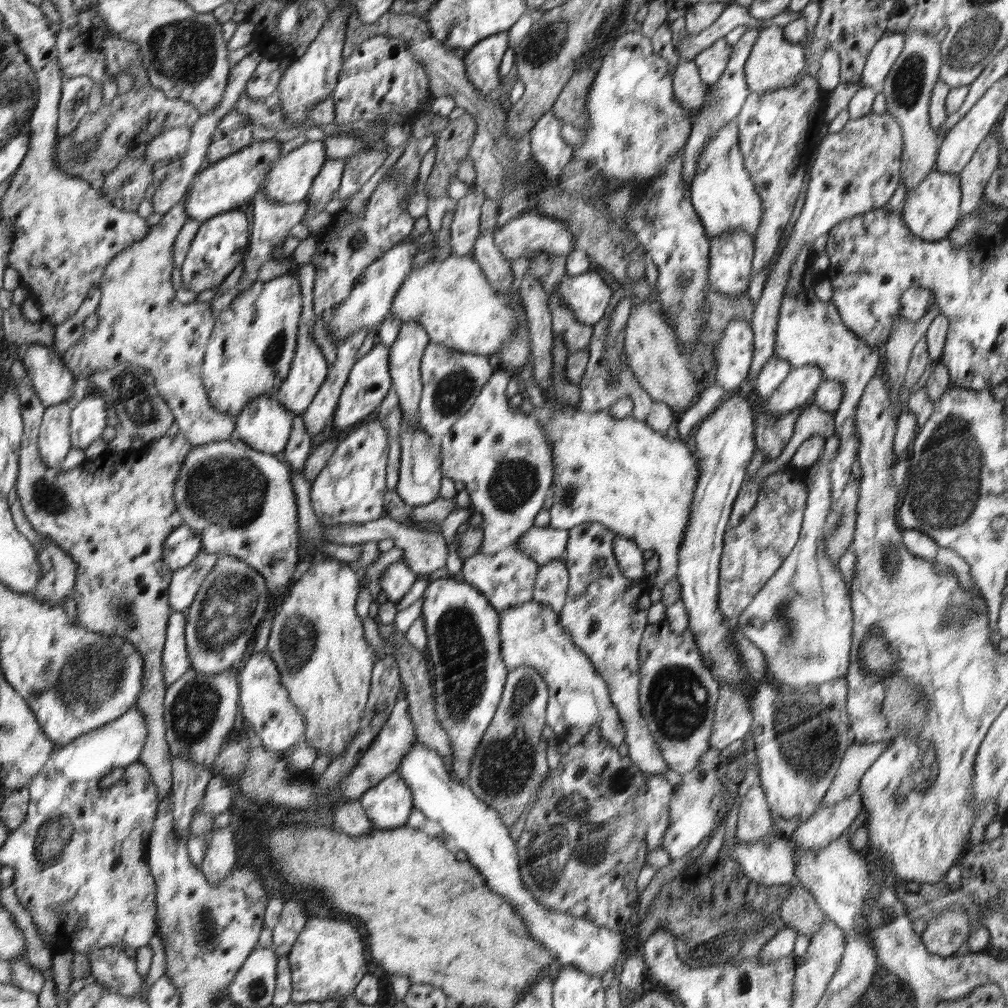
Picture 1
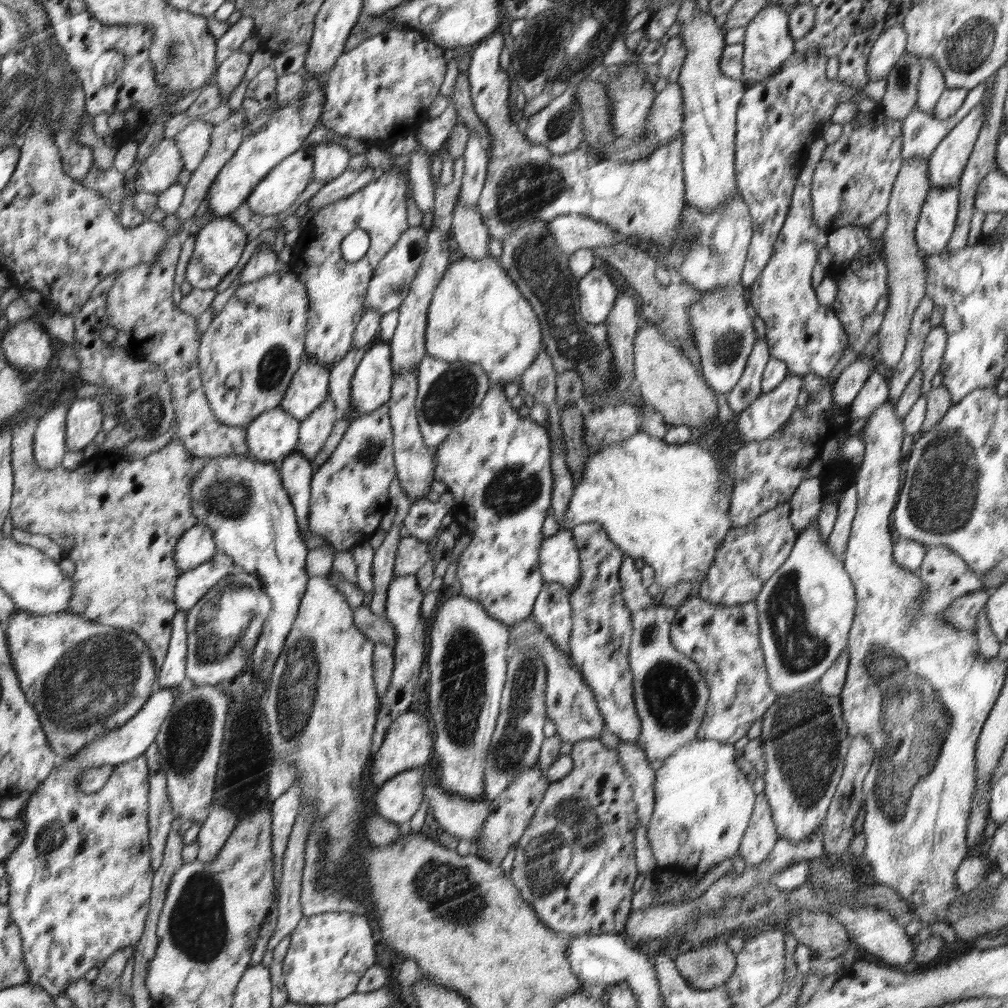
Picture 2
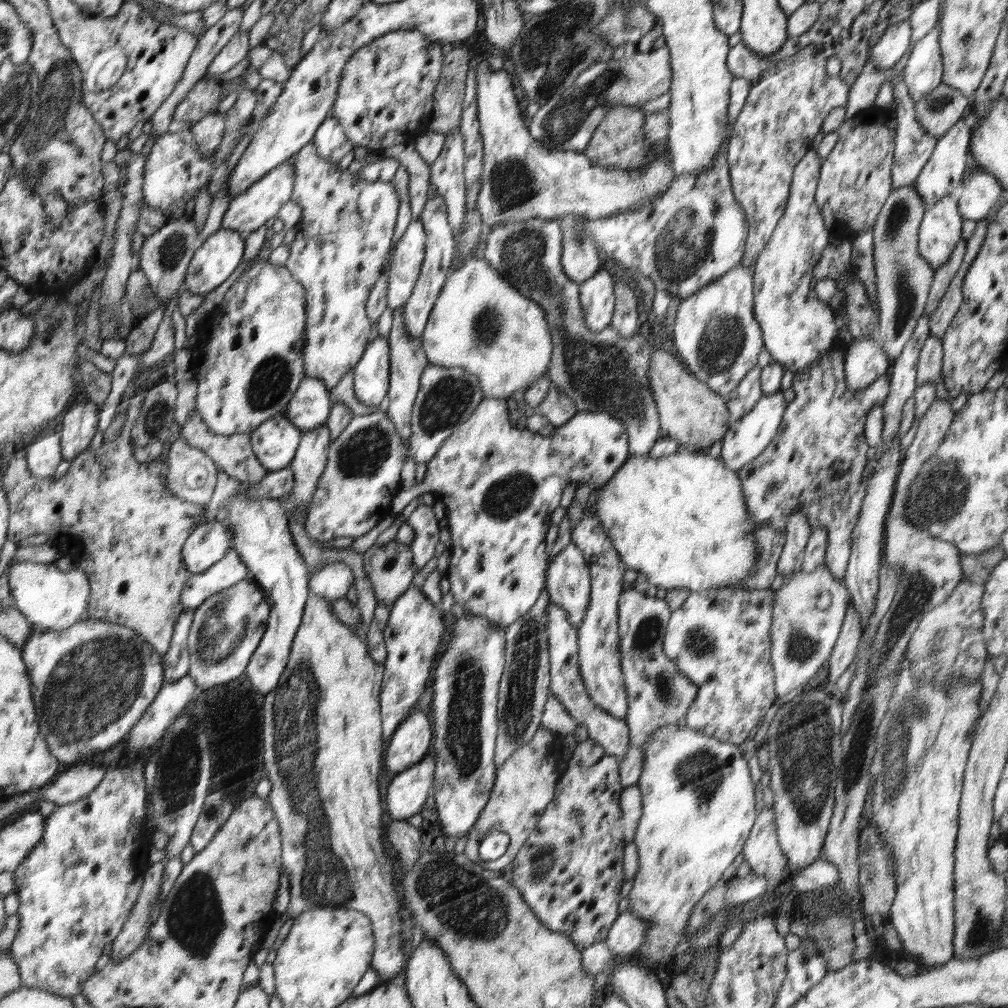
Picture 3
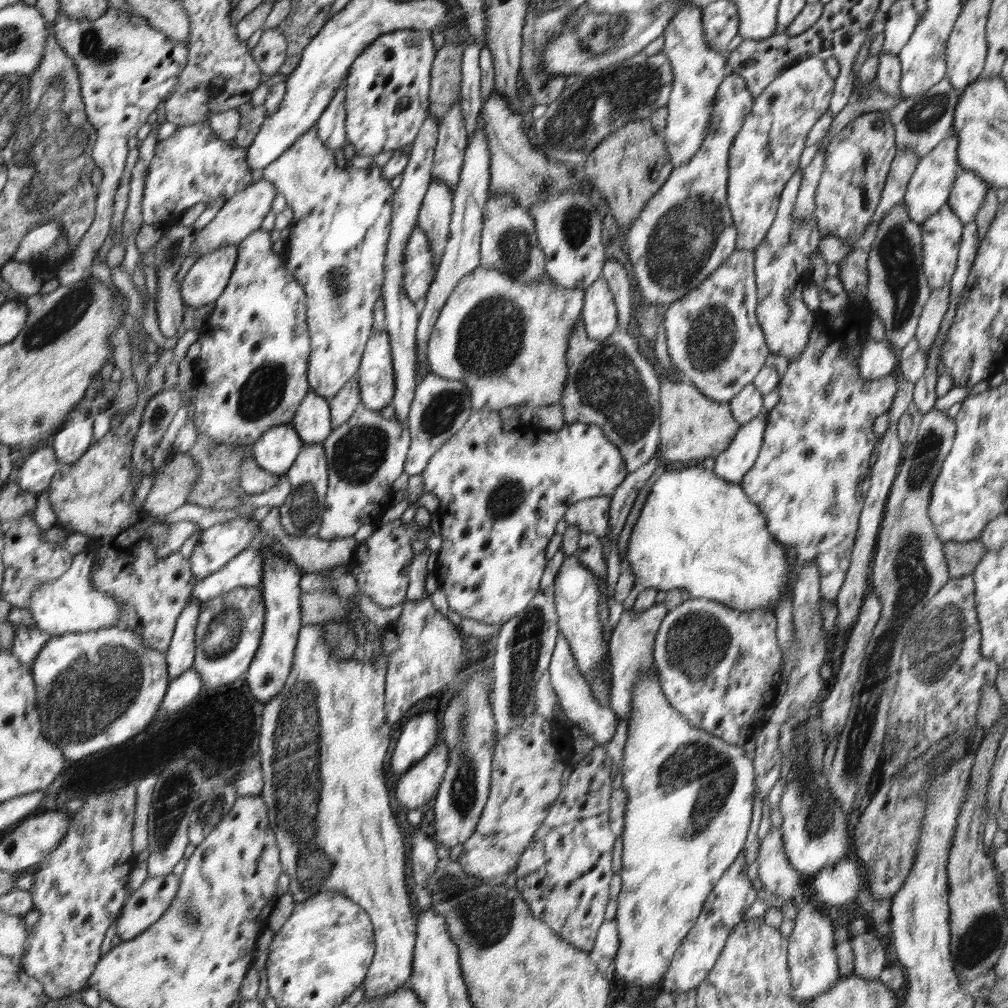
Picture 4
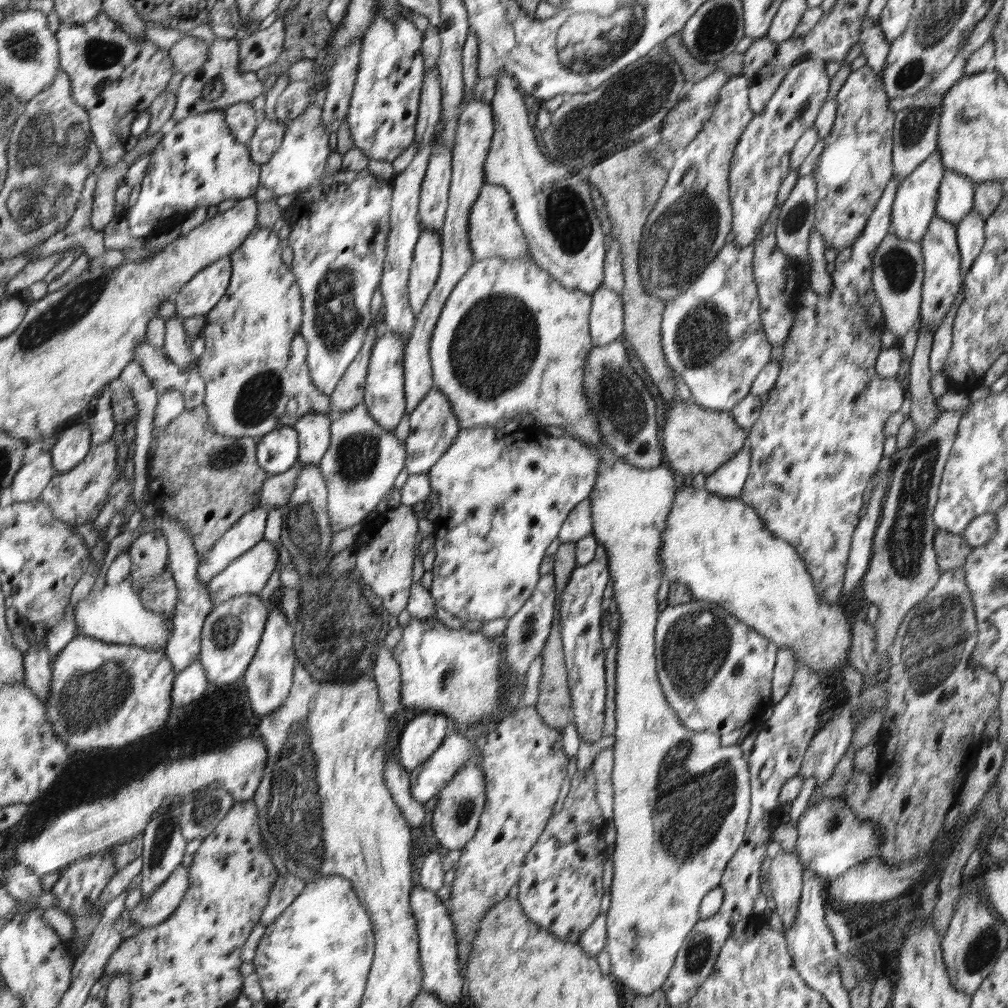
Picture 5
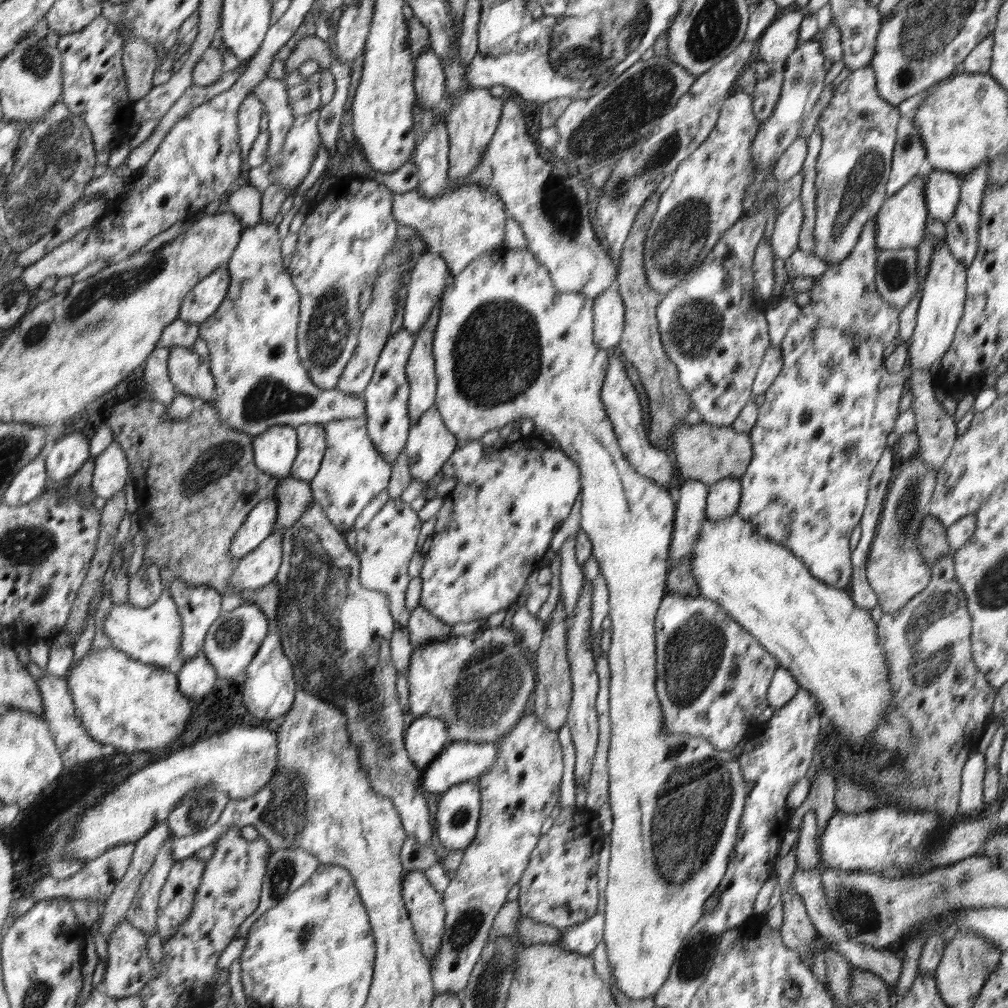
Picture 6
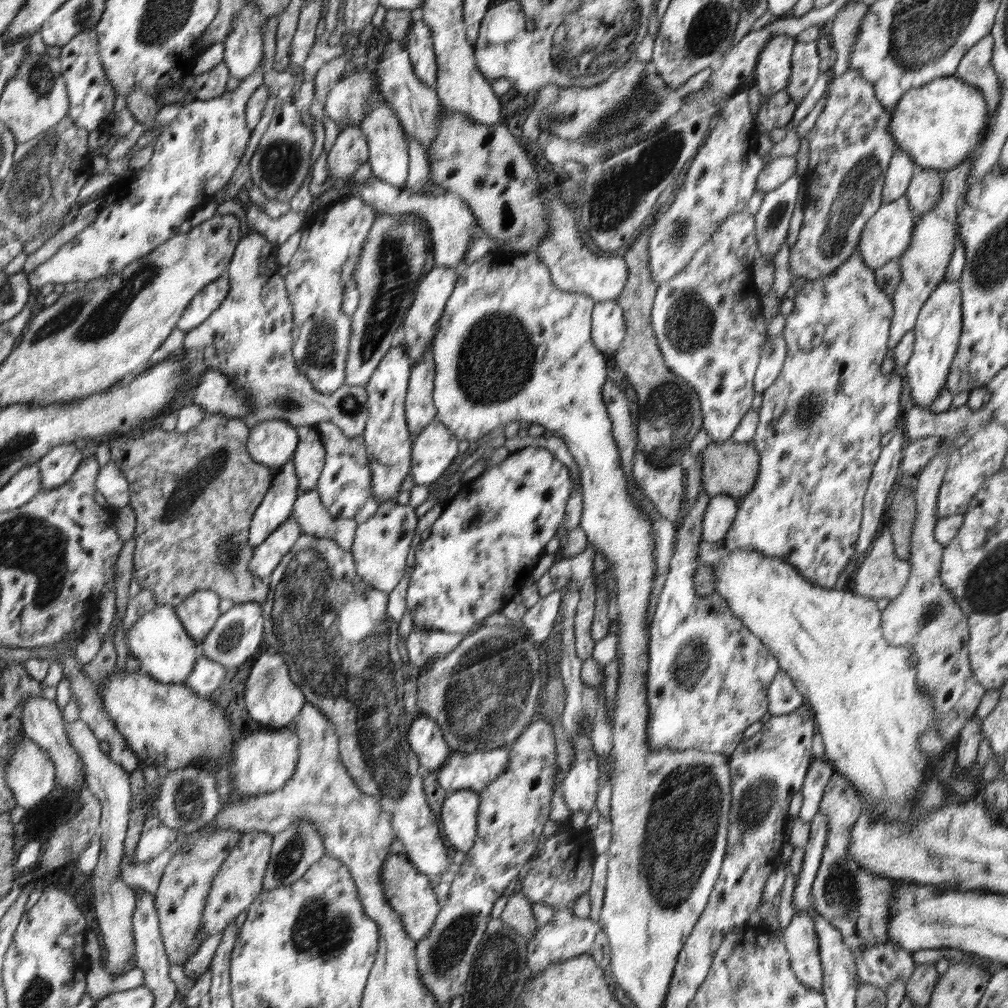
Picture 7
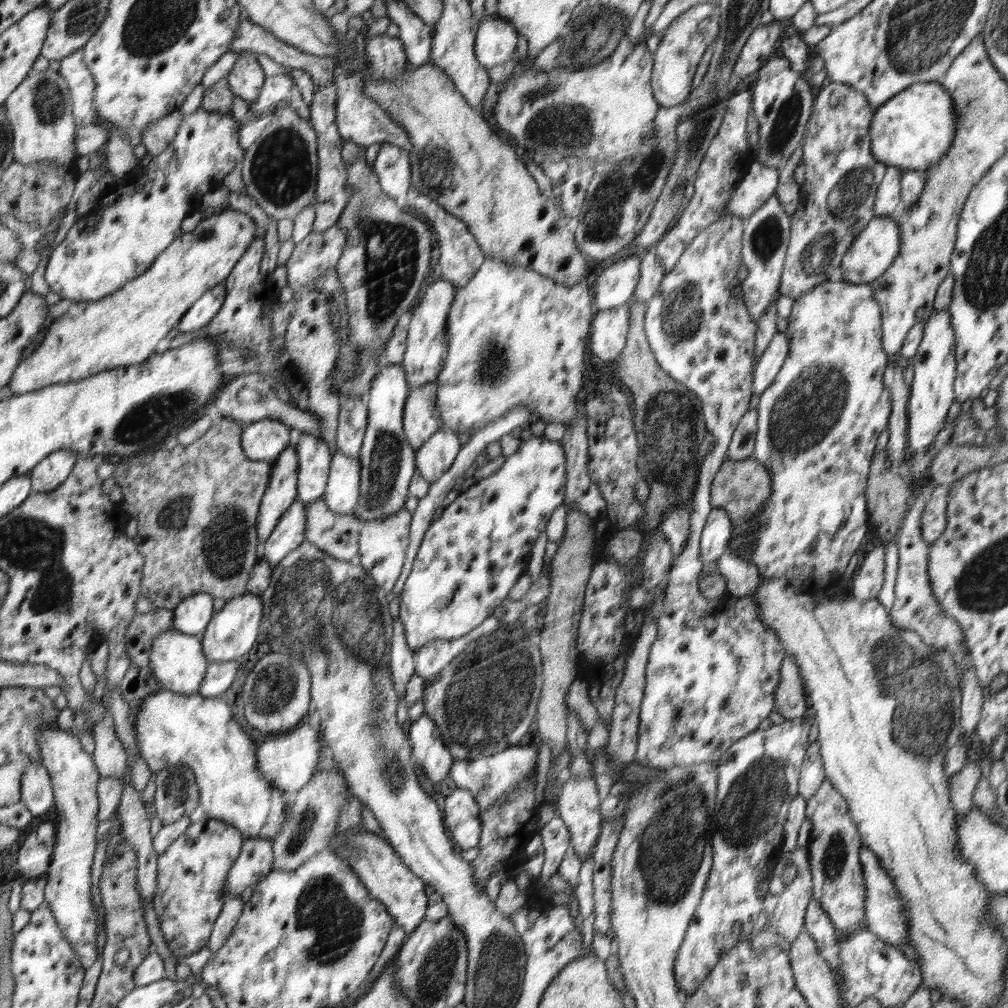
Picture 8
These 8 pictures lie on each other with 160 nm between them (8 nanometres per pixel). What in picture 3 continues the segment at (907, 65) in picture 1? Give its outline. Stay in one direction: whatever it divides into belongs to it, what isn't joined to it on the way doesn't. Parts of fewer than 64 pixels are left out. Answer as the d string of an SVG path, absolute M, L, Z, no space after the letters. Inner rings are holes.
M915 183L901 186L889 195L871 228L880 324L877 342L891 361L900 356L908 343L918 319L924 313L933 283L935 270L922 258L918 248L918 233L926 210L926 204L916 193Z

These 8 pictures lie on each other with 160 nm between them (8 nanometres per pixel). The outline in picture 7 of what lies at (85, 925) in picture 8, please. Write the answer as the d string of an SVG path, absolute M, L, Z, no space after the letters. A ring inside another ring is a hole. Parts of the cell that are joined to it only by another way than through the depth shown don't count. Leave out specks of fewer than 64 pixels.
M41 696L27 698L23 705L23 731L32 742L38 743L43 750L50 751L50 757L54 759L57 769L56 786L78 792L85 784L85 772L83 769L83 759L71 747L71 741L66 731L66 722L62 717L62 712L55 700L46 699Z

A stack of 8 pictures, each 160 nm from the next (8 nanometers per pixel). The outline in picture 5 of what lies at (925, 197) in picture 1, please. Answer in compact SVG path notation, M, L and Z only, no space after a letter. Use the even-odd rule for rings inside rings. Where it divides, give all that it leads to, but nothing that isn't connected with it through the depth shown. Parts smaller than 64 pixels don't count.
M940 217L932 218L923 239L921 240L923 254L923 287L921 290L921 307L918 328L936 332L939 324L952 308L955 296L961 290L963 276L961 275L961 256L957 245L955 223L948 222Z

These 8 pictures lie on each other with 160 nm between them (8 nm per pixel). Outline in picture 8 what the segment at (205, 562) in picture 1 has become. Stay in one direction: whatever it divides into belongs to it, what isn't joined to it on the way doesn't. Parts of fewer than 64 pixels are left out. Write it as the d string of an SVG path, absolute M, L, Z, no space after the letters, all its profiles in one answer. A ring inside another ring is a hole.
M296 500L280 517L271 537L262 544L261 549L264 550L262 556L264 561L270 564L271 569L278 566L280 561L292 553L292 550L296 550L305 542L307 507L302 501Z

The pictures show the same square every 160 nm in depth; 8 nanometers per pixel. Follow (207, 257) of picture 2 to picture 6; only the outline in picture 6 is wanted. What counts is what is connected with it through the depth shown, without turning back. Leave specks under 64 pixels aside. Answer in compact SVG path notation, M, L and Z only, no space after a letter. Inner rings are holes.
M227 267L215 270L203 278L191 292L184 297L180 309L180 320L187 324L201 323L219 309L230 291L231 273Z

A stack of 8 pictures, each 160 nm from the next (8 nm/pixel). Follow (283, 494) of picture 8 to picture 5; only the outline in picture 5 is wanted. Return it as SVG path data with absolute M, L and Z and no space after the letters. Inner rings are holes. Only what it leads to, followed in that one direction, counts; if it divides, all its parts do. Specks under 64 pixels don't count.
M259 506L240 517L240 520L223 534L223 538L208 550L204 559L199 561L199 581L207 585L212 578L223 573L233 561L243 557L263 541L267 514L268 509Z

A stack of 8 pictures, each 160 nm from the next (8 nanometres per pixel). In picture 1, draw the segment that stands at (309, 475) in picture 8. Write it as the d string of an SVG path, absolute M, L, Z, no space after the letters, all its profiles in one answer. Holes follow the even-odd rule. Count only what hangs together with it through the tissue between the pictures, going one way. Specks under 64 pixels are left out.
M300 263L299 269L299 285L301 286L302 293L302 312L299 320L298 334L296 340L296 351L288 373L284 382L280 385L278 392L274 397L283 404L289 411L295 414L301 414L310 406L314 400L316 393L320 390L323 380L327 377L329 371L329 364L325 354L316 344L312 332L314 330L313 322L313 288L315 280L314 264Z

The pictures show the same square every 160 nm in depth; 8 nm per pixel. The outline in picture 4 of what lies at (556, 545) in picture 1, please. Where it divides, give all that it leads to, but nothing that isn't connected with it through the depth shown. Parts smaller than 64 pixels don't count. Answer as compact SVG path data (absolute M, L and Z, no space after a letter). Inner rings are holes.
M577 553L563 560L554 582L559 634L570 642L574 657L578 661L579 670L587 678L588 684L591 684L596 702L600 706L610 706L608 684L598 682L598 677L603 670L598 670L597 664L601 664L605 660L607 650L609 650L609 645L603 635L602 625L598 620L598 589L600 589L598 580L595 580L594 574L578 561Z

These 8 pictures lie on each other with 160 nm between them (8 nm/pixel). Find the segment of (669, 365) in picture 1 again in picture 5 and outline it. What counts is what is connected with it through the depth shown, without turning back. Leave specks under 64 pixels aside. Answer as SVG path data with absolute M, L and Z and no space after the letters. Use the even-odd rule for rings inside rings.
M677 398L667 410L665 416L663 453L666 454L666 460L669 460L668 465L674 470L678 470L680 474L684 474L687 478L698 473L712 474L725 462L728 462L728 459L736 456L747 442L748 432L735 423L730 411L705 409L696 404L692 398L688 401L682 401L680 398Z

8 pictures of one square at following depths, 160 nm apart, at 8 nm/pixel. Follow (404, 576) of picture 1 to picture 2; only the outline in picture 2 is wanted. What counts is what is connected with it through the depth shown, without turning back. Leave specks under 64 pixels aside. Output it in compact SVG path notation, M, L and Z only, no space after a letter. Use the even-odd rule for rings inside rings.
M416 576L393 577L388 586L386 600L386 614L384 617L390 621L396 633L396 644L393 648L394 668L392 672L392 682L386 694L378 698L379 706L372 734L372 746L378 752L386 736L388 727L406 711L411 710L411 704L416 691L416 681L420 676L422 660L424 656L424 640L427 639L427 625L422 622L420 607L422 607L424 592L418 587Z

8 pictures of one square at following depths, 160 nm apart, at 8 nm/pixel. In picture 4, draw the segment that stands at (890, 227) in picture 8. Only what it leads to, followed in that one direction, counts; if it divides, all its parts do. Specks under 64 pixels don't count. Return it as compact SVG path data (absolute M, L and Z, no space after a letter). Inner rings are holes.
M953 135L940 142L940 145L936 145L918 161L903 199L912 222L922 225L929 216L936 214L936 211L947 204L957 174L963 171L963 168L958 164L957 146L958 139L956 139L956 135Z

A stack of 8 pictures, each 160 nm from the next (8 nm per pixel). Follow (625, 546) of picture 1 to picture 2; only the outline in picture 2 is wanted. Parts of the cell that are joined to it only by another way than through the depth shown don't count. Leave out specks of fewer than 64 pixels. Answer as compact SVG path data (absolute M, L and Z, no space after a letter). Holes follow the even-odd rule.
M624 556L618 574L621 595L624 596L624 605L630 611L630 617L632 617L633 631L627 655L630 670L635 680L635 706L639 718L644 718L644 738L640 738L640 742L637 742L636 745L641 747L649 761L664 760L679 746L697 738L696 733L707 709L710 689L708 689L708 684L704 681L703 676L700 675L698 665L671 645L669 630L677 614L676 609L661 604L656 606L647 589L642 586L641 572L636 569L634 561L632 557Z

